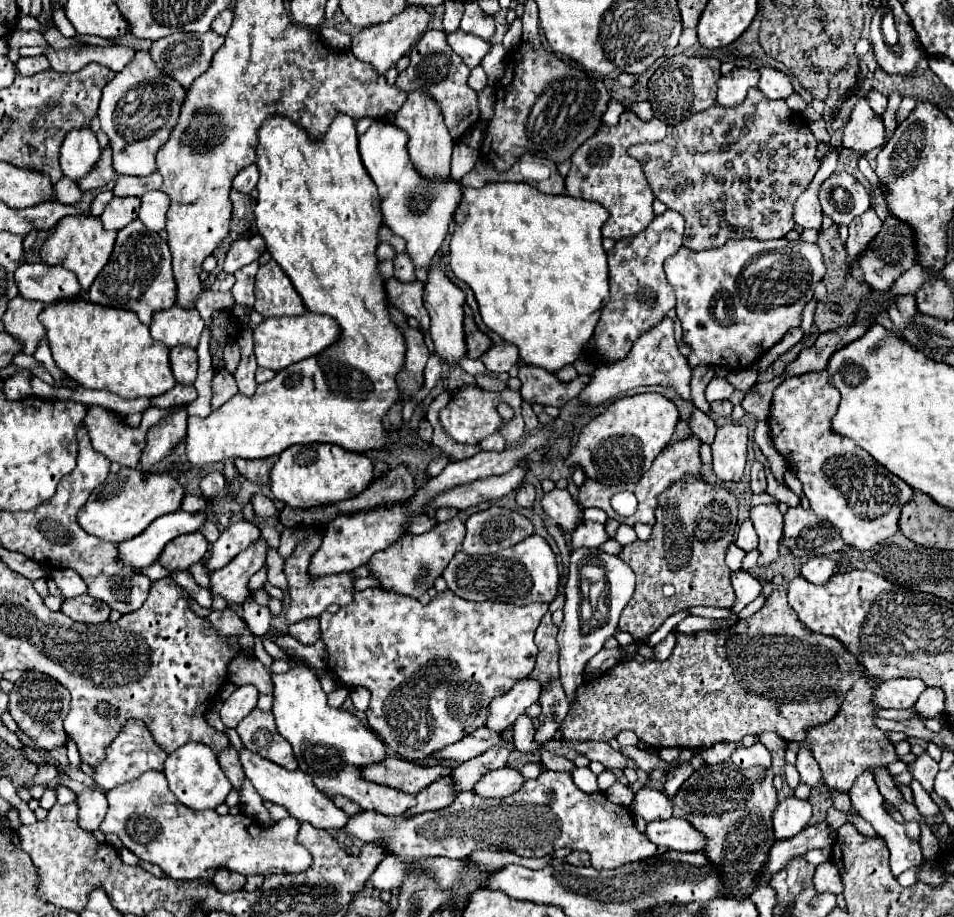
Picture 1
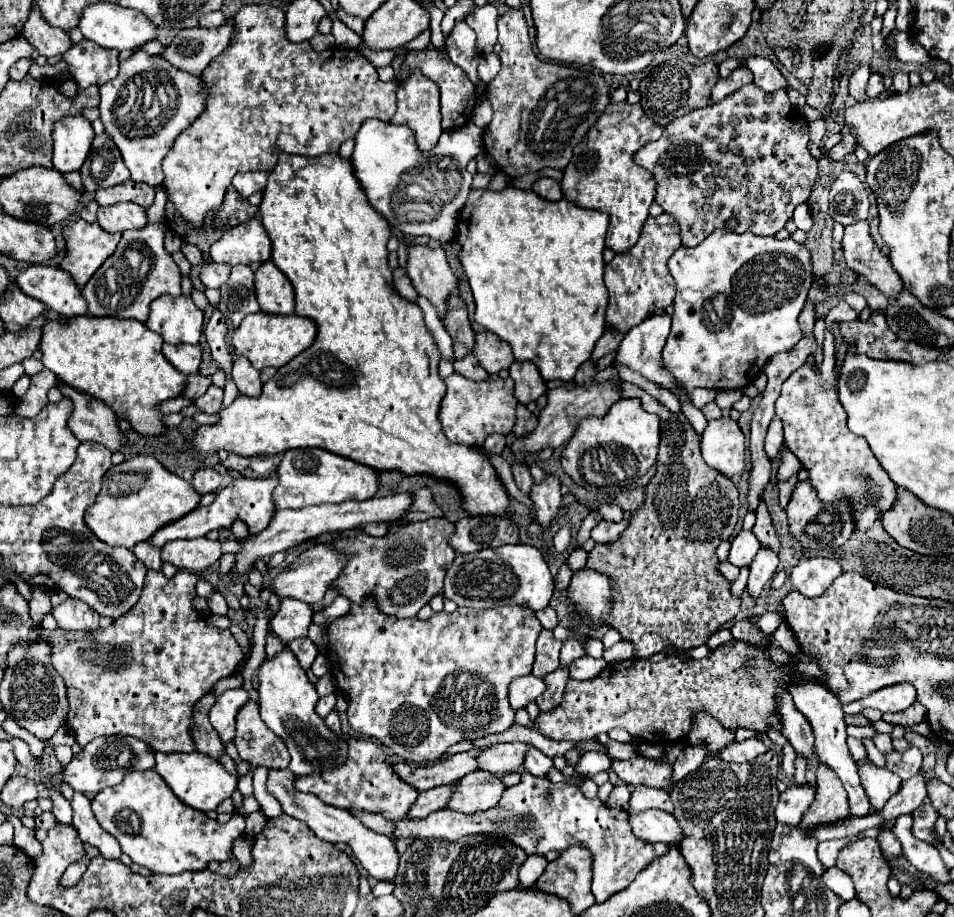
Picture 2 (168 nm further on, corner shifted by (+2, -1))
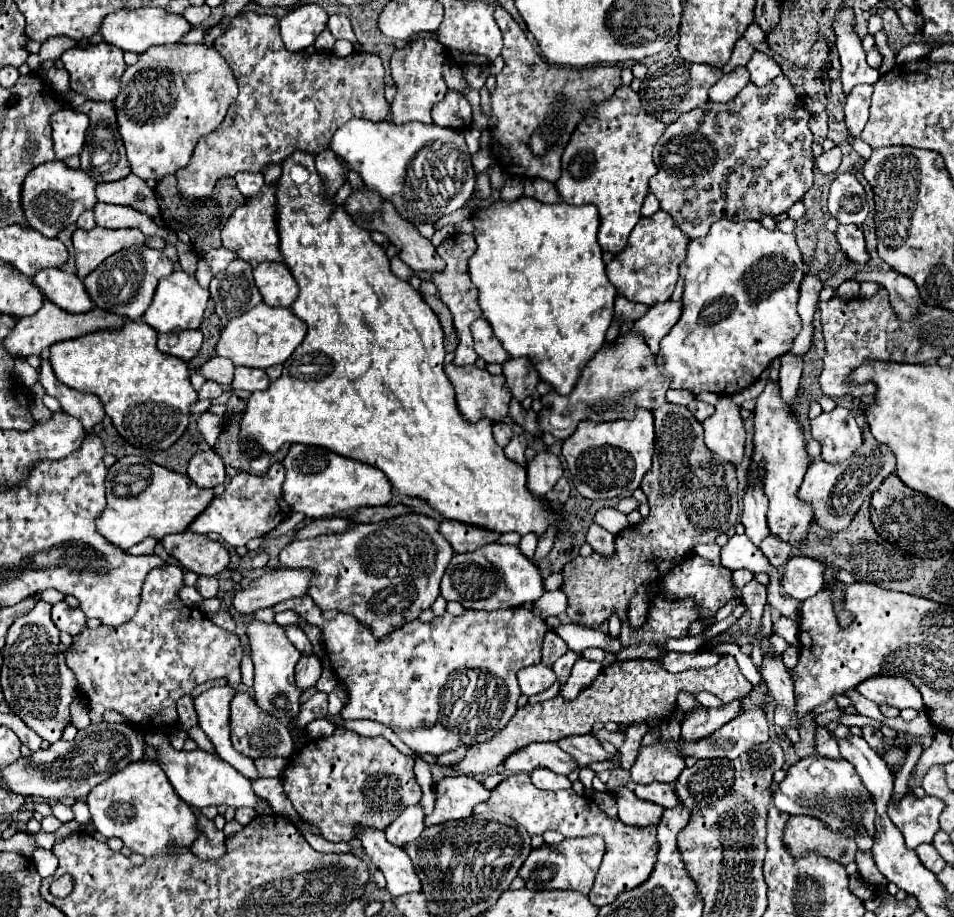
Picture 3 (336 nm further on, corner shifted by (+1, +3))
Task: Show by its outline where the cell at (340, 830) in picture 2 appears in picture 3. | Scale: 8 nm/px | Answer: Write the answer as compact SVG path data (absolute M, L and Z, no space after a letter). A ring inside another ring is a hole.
M360 830L358 836L362 840L364 852L384 872L386 888L392 896L402 896L408 892L422 890L422 884L414 870L412 860L406 856L406 852L402 848L392 848L392 844L388 844L388 840L384 840L384 832Z

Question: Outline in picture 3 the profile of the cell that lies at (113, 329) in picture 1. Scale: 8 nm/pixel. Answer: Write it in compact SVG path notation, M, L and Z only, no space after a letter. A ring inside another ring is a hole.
M128 322L122 332L92 332L92 336L84 336L82 340L66 340L50 348L50 362L56 378L74 390L96 394L118 434L128 444L142 450L168 450L188 428L190 406L198 402L198 394L190 384L190 370L186 362L176 356L162 354L156 348L156 338L158 332L148 324Z

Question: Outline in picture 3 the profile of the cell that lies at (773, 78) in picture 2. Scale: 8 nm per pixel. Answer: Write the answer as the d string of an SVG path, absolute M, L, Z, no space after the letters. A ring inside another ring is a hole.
M754 52L752 58L748 60L746 68L748 68L748 72L750 72L750 80L752 80L756 86L764 86L764 84L768 84L772 78L776 78L776 76L782 74L780 66L778 66L770 56L766 56L764 52Z

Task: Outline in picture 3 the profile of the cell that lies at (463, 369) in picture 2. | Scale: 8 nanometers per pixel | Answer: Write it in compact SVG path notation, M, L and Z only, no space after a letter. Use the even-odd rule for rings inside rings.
M454 234L448 240L444 240L436 252L442 256L442 260L446 262L446 268L442 272L416 272L416 276L420 280L430 280L436 284L438 292L440 292L440 300L450 308L452 316L454 316L454 328L458 334L458 348L456 348L456 358L454 364L456 366L466 366L476 362L476 352L474 352L474 342L470 336L470 324L482 316L482 310L478 306L478 290L472 284L470 276L468 276L468 256L474 254L474 236L472 234Z

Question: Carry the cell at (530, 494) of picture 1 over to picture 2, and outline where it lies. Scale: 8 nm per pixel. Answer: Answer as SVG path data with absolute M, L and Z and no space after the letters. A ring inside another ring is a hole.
M513 464L513 476L515 476L515 484L519 486L519 490L523 494L529 494L531 486L533 486L533 478L531 478L529 468L525 464Z

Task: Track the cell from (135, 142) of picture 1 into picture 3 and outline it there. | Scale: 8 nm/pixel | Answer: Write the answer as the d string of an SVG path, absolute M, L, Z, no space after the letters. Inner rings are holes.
M174 44L168 48L148 48L134 66L122 76L122 92L114 100L118 114L118 130L126 146L132 172L142 180L160 180L186 168L200 138L208 136L224 120L228 106L236 100L238 86L224 58L204 44Z

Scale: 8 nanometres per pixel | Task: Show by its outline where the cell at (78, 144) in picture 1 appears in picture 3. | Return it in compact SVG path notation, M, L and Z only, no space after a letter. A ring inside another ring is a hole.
M60 108L50 116L50 126L54 138L54 152L58 160L80 154L86 138L88 116L72 108Z

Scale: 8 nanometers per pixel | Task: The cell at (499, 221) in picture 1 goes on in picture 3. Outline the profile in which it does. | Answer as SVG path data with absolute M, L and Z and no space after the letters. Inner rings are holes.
M518 198L516 202L502 202L496 200L488 210L476 210L472 216L472 222L476 226L474 230L474 238L476 238L476 252L474 256L468 260L468 272L472 282L476 284L476 288L480 290L480 298L478 304L482 308L484 318L492 324L492 330L496 334L496 338L500 340L502 348L510 354L510 356L526 356L532 360L534 368L538 370L538 376L542 382L550 384L556 392L560 394L568 394L572 392L572 388L576 386L580 372L584 368L584 364L602 348L604 338L606 338L606 330L614 318L614 298L616 298L616 288L612 288L608 276L606 276L606 264L602 260L602 248L596 240L596 232L600 226L600 218L598 218L598 208L592 204L584 204L584 206L570 206L564 202L556 202L556 204L540 204L538 200L528 200L528 198Z

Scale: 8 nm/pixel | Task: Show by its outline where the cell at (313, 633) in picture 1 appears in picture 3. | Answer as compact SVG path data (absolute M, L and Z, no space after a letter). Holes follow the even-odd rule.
M302 656L300 662L296 664L296 686L300 690L308 690L316 684L316 680L322 674L322 664L318 660L318 656Z

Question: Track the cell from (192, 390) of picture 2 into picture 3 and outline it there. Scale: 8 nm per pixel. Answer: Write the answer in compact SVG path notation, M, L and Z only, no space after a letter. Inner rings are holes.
M214 356L200 368L200 372L206 376L206 380L214 380L218 384L230 384L234 374L234 364L228 358Z

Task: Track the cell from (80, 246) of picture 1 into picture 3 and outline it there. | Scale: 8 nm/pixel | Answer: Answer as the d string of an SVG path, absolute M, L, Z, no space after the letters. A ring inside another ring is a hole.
M100 226L92 230L76 230L72 236L78 278L88 276L96 270L108 256L132 248L132 246L148 246L148 248L164 248L164 240L160 236L144 236L138 228L124 230L104 230Z

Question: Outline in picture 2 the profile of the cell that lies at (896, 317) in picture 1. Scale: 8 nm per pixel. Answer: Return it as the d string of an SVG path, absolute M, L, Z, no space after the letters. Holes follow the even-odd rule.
M855 222L845 228L843 236L845 262L851 270L865 276L869 284L879 288L887 300L897 300L903 292L903 282L895 272L891 260L873 242L869 232L869 222Z

